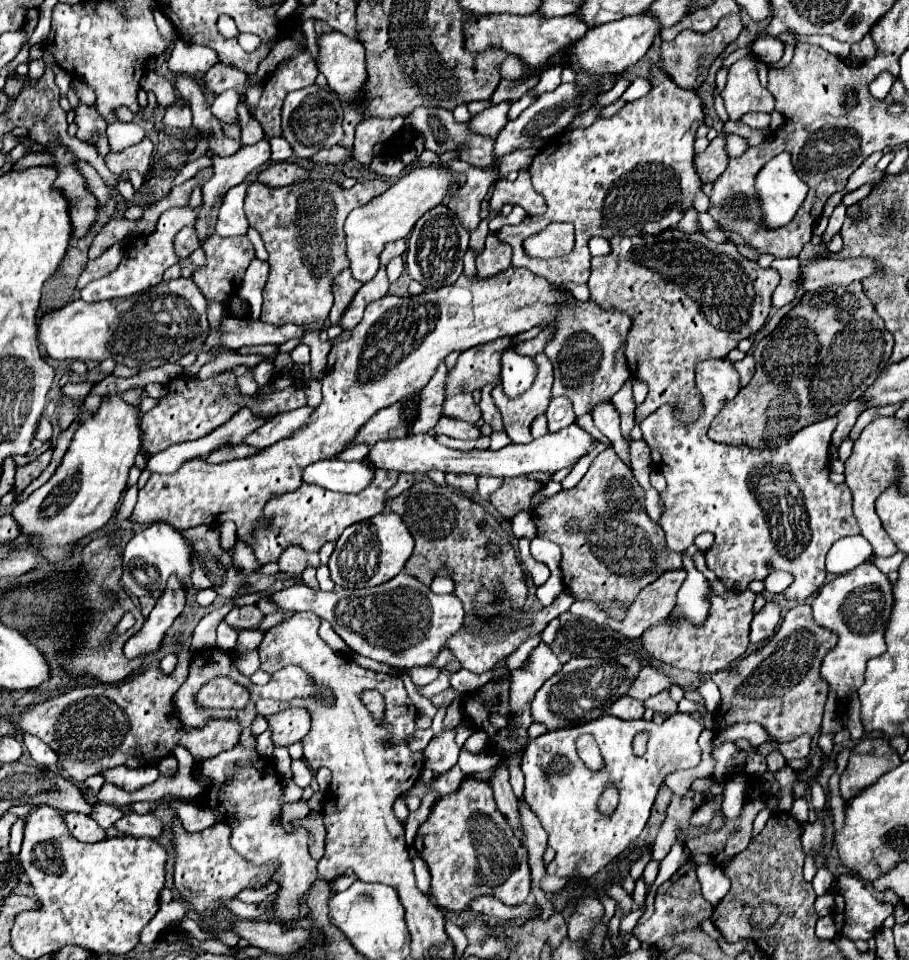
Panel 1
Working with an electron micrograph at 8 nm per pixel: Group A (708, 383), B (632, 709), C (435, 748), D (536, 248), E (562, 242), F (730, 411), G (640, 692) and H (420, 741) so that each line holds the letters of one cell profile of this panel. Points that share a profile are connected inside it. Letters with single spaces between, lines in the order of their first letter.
A
B
C
D E
F
G
H

